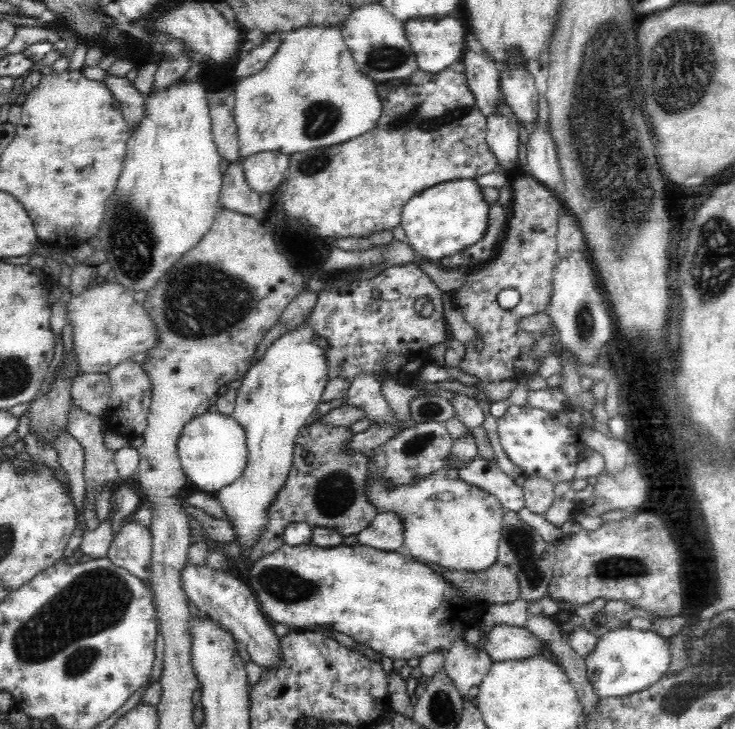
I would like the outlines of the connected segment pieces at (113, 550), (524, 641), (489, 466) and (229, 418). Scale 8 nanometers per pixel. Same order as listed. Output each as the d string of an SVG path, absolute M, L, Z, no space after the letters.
M128 522L113 537L106 558L119 568L128 570L141 580L150 578L150 562L152 562L152 538L150 528L140 526L138 522Z
M497 624L487 634L485 652L496 662L542 655L545 647L526 627Z
M448 454L446 465L452 470L456 469L460 479L495 496L506 511L517 513L525 507L523 487L514 483L496 461L486 461L478 456L468 464L457 464L455 458Z
M206 411L184 425L177 438L177 453L186 478L204 493L215 495L239 479L247 466L247 436L233 415Z

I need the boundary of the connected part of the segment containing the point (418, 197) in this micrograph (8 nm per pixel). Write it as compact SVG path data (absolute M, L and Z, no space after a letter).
M474 179L449 180L445 183L432 185L422 192L414 193L401 210L401 226L406 231L406 243L412 247L417 258L428 262L439 262L448 256L472 246L482 240L488 230L489 204L483 197L481 186Z

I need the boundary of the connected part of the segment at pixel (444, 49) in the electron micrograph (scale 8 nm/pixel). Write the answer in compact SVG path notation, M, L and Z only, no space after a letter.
M454 14L443 17L416 17L403 23L405 38L416 55L419 69L424 72L437 73L448 67L460 67L464 44L464 18L454 18Z

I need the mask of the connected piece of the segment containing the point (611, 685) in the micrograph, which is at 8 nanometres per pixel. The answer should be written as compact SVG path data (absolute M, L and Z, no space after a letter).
M628 626L598 637L593 651L585 658L588 680L600 699L628 696L644 690L667 674L669 642L655 632L633 630Z

